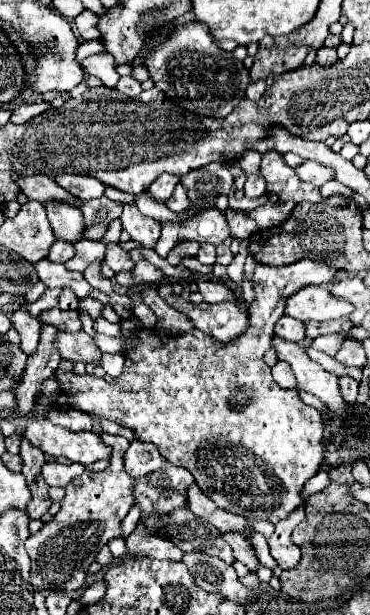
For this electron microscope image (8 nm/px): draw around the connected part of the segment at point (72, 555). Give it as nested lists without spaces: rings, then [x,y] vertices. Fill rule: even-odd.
[[[103,433],[103,443],[111,445],[113,453],[104,471],[90,474],[89,470],[65,487],[65,499],[59,513],[45,523],[37,533],[25,541],[25,549],[31,557],[31,585],[47,593],[73,593],[81,589],[87,577],[89,565],[95,561],[101,547],[111,539],[121,537],[121,521],[135,505],[133,477],[125,471],[123,458],[129,441],[119,435]]]

